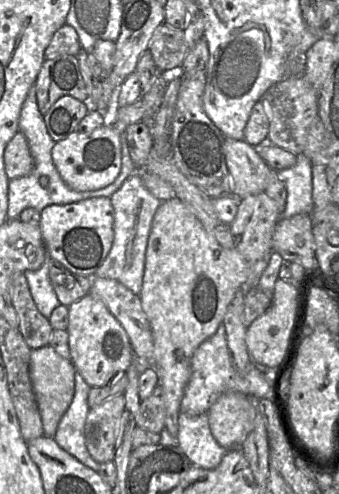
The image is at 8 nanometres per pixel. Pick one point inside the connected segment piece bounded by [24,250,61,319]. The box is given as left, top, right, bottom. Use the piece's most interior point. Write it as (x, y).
(42, 291)

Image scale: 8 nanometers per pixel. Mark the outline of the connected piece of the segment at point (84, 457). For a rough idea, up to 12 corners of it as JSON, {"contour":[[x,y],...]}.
{"contour":[[76,371],[73,400],[53,438],[63,450],[98,472],[84,426],[90,388]]}

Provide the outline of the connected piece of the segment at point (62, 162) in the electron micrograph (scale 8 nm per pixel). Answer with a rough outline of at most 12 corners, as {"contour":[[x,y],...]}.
{"contour":[[102,125],[55,142],[52,160],[77,191],[121,170],[120,134]]}

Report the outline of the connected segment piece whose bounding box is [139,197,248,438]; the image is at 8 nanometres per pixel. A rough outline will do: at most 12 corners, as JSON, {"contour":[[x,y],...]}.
{"contour":[[177,197],[148,237],[142,309],[165,428],[248,277]]}

